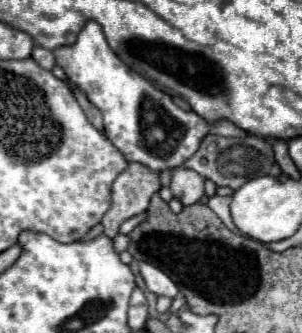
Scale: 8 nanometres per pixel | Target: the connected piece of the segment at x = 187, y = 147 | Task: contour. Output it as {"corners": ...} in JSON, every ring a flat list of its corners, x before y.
{"corners":[[89,20,83,26,75,44,59,46,53,50,53,54,57,66,65,70,67,78,87,96,95,108,101,110,107,138,125,156,127,162,139,162,151,170,161,172,167,168,177,168,187,158,191,158,205,134,213,132,221,136,245,136,245,132,237,130,237,126,231,122,205,126,197,114,181,110,171,100,171,96,155,88,135,70,129,70,129,66,125,66,121,58,113,54,101,26,95,20]]}

